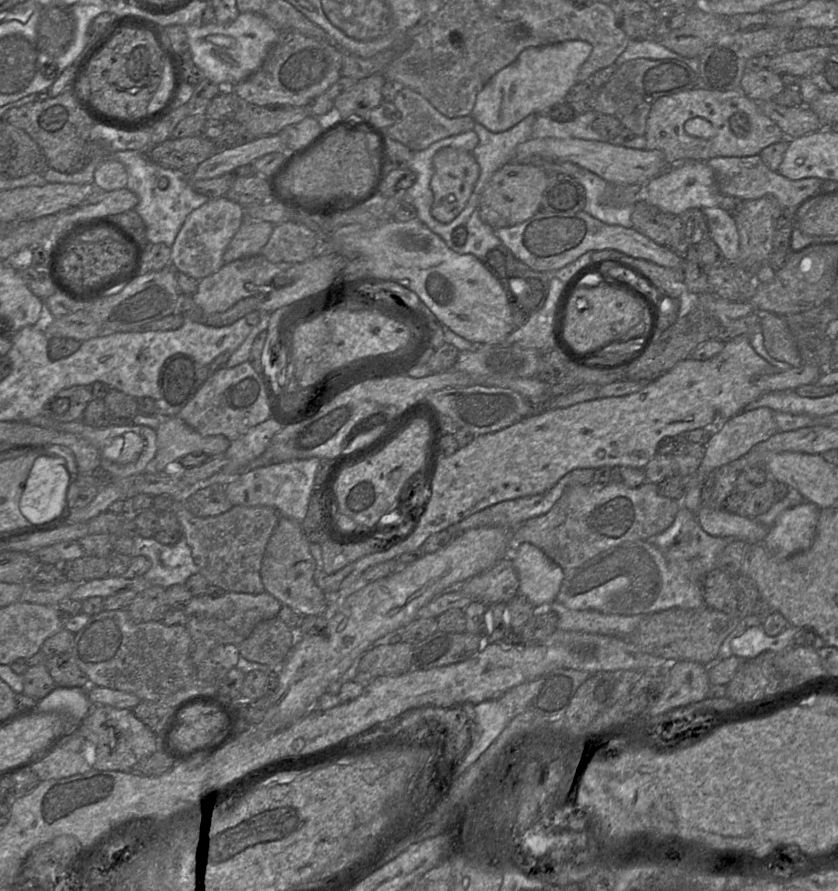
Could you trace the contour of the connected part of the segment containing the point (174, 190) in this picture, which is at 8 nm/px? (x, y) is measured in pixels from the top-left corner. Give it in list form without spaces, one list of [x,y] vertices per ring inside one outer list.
[[[124,150],[95,158],[117,160],[124,165],[128,176],[126,188],[138,196],[134,210],[145,225],[147,243],[171,247],[186,217],[209,200],[191,187],[191,171],[162,167],[151,161],[145,151]]]

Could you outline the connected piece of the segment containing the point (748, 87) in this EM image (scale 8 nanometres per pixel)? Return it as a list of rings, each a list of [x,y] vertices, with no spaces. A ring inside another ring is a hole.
[[[769,68],[746,69],[741,80],[740,91],[757,102],[772,100],[784,91],[782,75]]]

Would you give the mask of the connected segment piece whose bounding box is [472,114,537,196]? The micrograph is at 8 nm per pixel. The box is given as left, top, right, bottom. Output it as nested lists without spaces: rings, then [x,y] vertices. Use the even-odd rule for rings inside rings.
[[[531,114],[511,129],[500,133],[493,133],[475,122],[473,131],[478,135],[479,143],[472,154],[480,167],[480,175],[474,194],[481,196],[493,174],[513,162],[517,146],[532,138],[532,126],[536,119],[537,115]]]

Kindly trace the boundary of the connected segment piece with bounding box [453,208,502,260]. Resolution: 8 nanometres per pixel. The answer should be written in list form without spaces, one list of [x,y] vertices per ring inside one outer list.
[[[478,208],[466,223],[465,228],[468,232],[467,241],[462,245],[462,249],[453,249],[458,254],[473,255],[483,260],[489,251],[502,244],[495,235],[494,228],[481,221]]]

